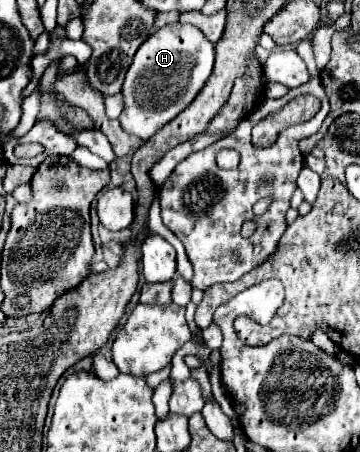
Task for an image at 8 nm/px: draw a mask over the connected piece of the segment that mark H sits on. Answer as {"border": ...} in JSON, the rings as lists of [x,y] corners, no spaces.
{"border":[[[170,24],[148,36],[148,40],[138,48],[124,86],[124,110],[120,114],[122,128],[146,142],[166,126],[170,118],[176,118],[192,100],[198,90],[206,84],[206,78],[214,68],[214,44],[190,24]]]}

